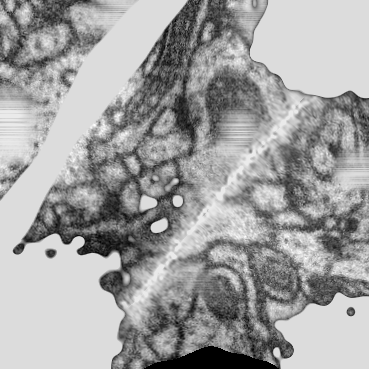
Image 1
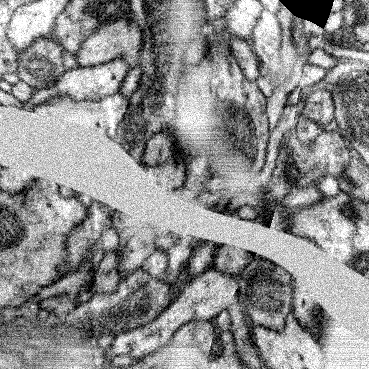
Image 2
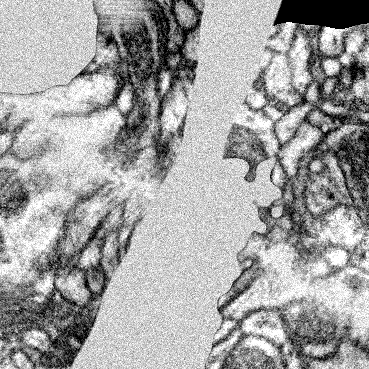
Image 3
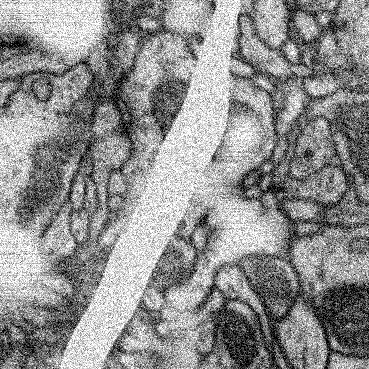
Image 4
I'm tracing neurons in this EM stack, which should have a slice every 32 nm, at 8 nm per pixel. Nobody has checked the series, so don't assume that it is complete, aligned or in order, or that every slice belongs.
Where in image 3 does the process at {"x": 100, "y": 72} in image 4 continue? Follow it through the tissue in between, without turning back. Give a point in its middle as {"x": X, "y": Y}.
{"x": 124, "y": 102}

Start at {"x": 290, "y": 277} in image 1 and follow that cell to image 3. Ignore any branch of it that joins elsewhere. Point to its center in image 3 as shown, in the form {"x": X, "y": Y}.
{"x": 317, "y": 327}

